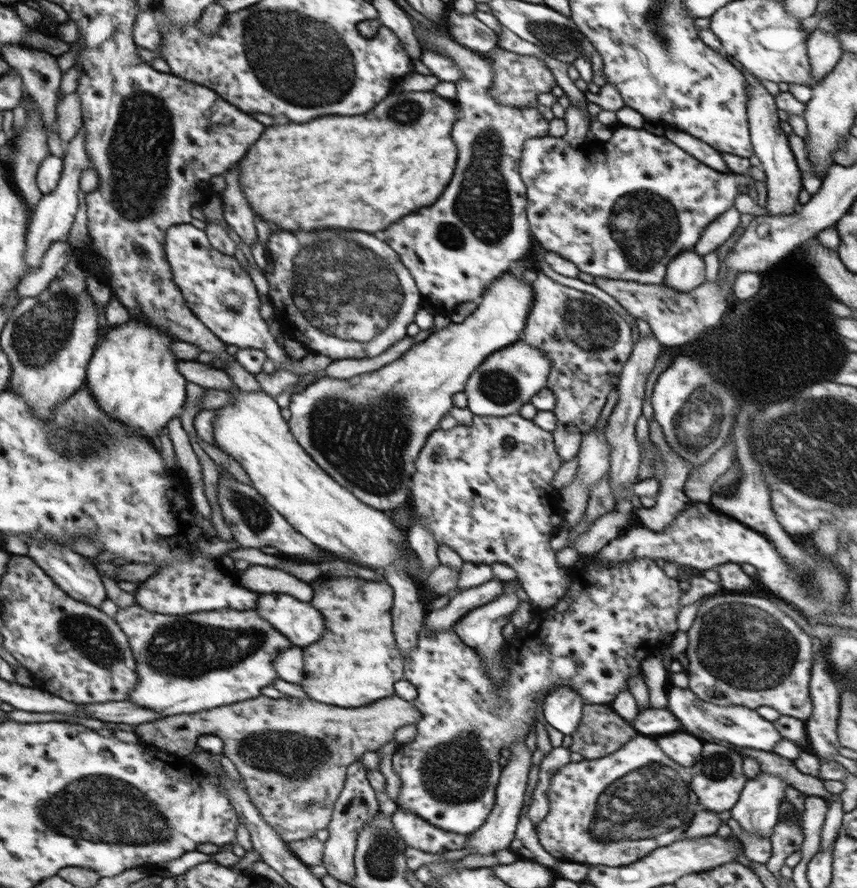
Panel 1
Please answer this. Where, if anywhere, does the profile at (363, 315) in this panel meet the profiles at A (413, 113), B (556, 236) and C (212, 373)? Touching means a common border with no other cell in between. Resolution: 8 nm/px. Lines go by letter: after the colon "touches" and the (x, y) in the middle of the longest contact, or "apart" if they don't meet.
A: touches (303, 230)
B: apart
C: apart

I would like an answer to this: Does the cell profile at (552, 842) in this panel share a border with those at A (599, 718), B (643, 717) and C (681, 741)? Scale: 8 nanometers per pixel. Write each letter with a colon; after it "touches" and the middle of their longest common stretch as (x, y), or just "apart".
A: touches (612, 752)
B: touches (646, 736)
C: touches (667, 755)

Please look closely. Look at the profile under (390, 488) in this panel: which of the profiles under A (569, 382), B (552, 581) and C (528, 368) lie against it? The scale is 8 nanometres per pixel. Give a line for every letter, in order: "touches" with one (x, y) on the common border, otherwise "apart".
A: touches (530, 306)
B: touches (414, 462)
C: touches (484, 360)

